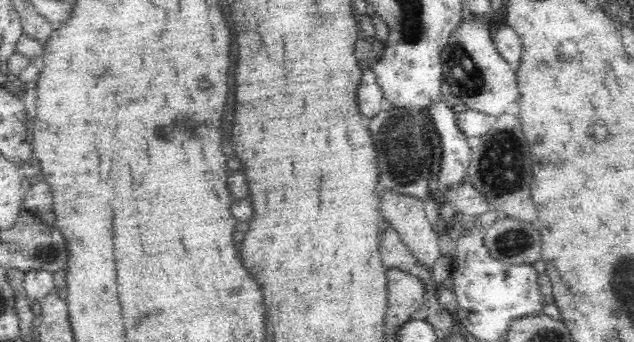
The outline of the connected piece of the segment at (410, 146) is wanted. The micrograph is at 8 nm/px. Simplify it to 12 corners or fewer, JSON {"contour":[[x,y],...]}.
{"contour":[[428,109],[368,119],[380,185],[428,198],[442,140]]}

